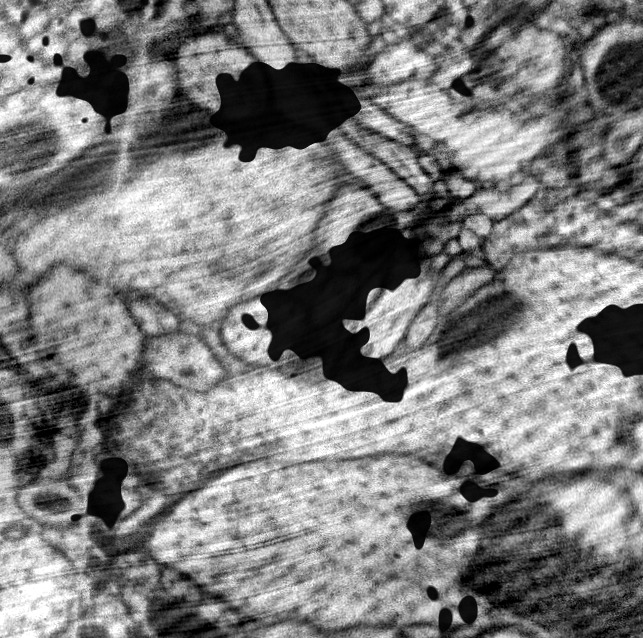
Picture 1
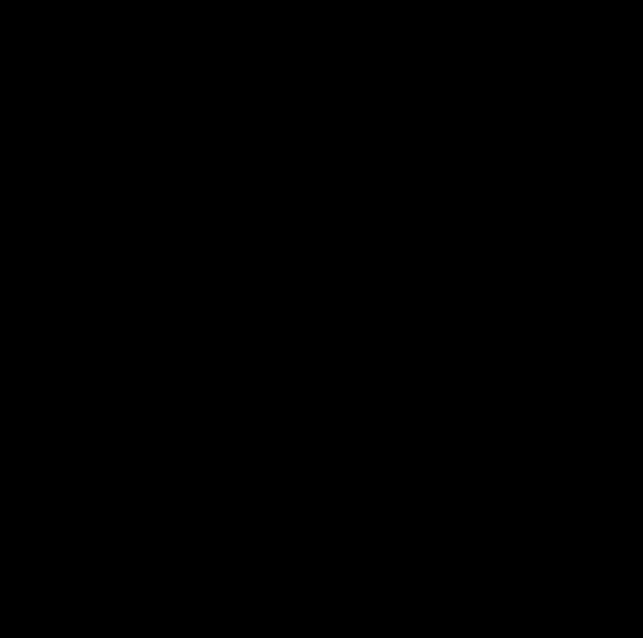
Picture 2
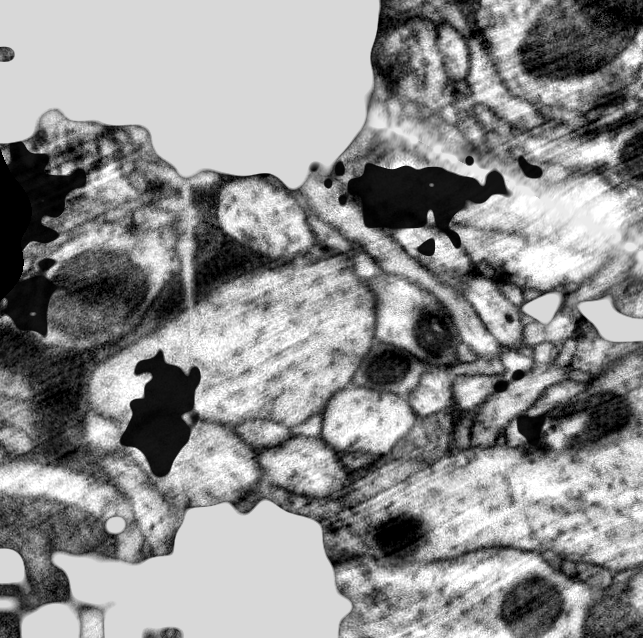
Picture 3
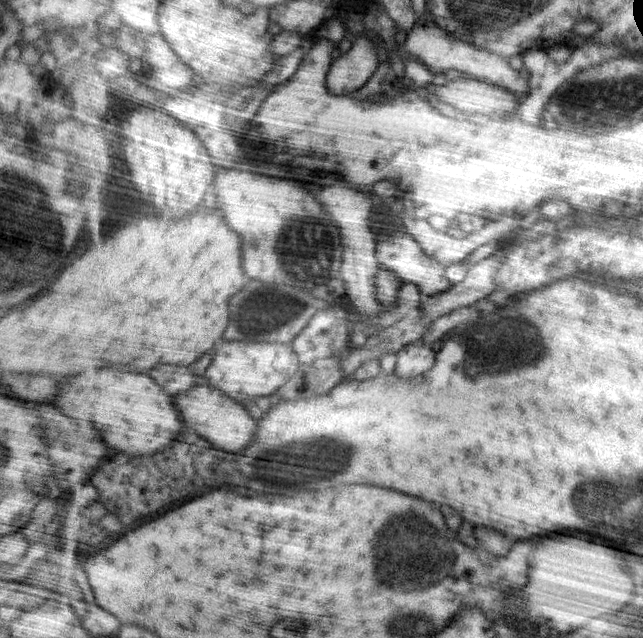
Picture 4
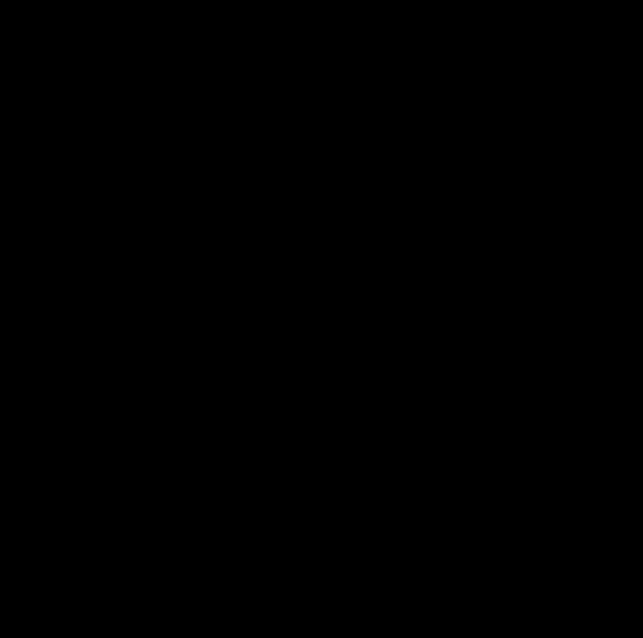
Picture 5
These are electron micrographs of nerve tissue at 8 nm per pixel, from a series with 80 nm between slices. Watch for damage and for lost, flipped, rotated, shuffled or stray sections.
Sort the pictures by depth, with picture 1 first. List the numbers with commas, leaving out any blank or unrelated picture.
1, 3, 4

